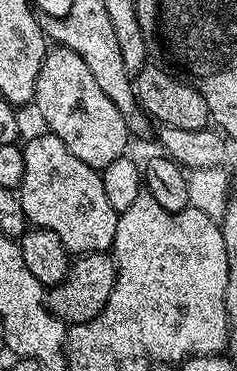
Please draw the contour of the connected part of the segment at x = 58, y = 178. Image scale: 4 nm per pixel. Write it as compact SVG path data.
M43 131L40 137L31 137L27 145L22 146L25 159L25 175L18 187L21 207L25 207L25 215L32 226L53 231L61 243L65 243L67 252L72 255L84 253L107 253L114 246L117 235L117 219L119 214L109 204L109 198L105 196L105 187L100 170L89 167L89 163L81 163L77 155L73 155L49 131Z

